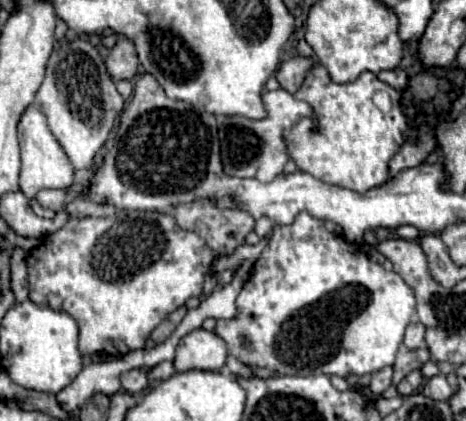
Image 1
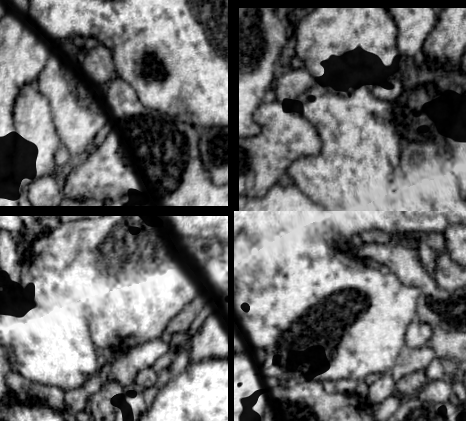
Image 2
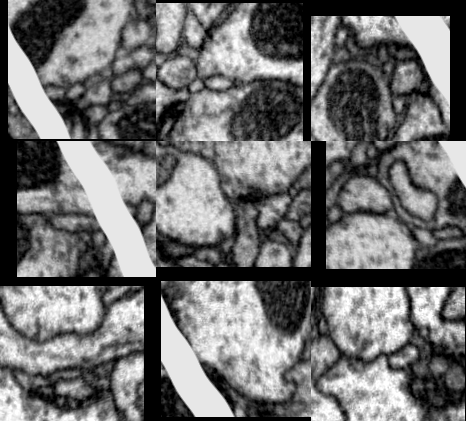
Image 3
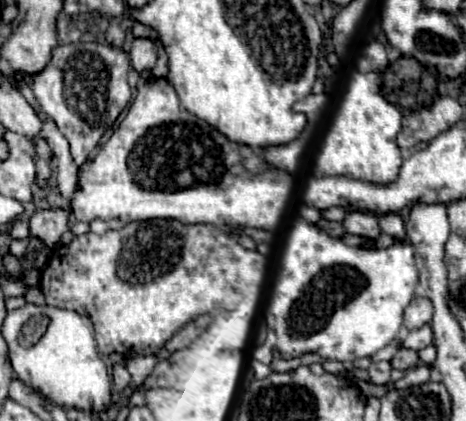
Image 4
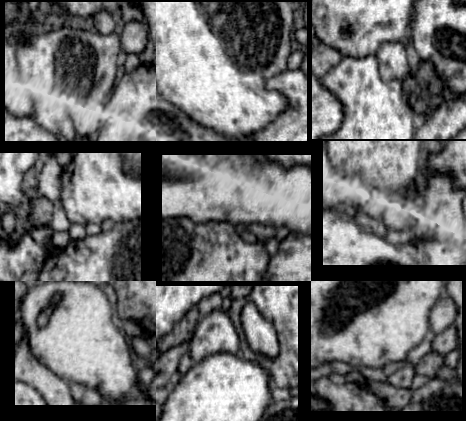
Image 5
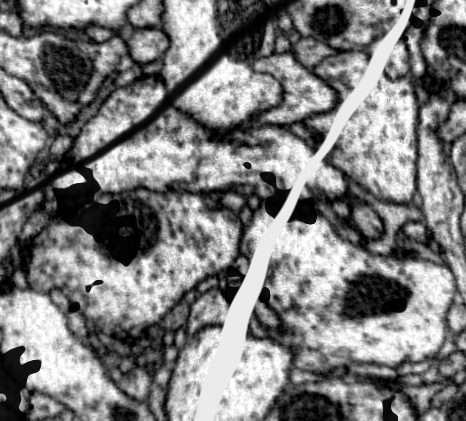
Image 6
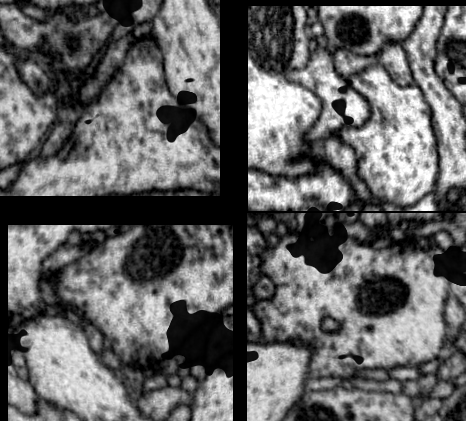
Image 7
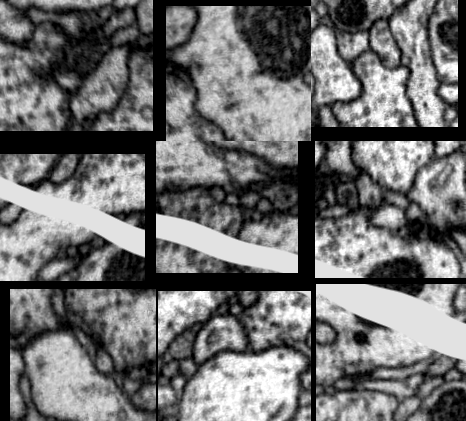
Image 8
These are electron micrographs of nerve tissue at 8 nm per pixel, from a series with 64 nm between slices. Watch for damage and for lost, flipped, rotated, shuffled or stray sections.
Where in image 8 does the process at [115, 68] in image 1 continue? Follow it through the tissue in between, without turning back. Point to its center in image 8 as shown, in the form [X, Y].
[175, 27]

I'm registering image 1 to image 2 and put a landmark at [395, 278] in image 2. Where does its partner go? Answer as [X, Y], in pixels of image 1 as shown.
[399, 274]

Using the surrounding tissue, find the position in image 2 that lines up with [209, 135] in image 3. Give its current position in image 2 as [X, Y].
[77, 268]

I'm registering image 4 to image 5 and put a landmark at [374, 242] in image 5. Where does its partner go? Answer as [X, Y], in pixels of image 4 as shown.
[332, 244]

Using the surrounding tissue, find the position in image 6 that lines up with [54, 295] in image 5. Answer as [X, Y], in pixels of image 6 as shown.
[5, 301]

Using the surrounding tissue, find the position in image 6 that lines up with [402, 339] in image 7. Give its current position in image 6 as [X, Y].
[407, 335]

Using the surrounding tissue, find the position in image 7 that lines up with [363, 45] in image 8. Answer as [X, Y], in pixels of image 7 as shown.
[369, 62]

